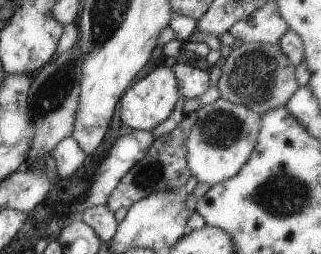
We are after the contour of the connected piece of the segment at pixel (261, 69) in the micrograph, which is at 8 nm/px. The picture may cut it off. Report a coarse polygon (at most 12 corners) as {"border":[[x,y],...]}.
{"border":[[242,43],[216,86],[262,114],[298,88],[278,44]]}

